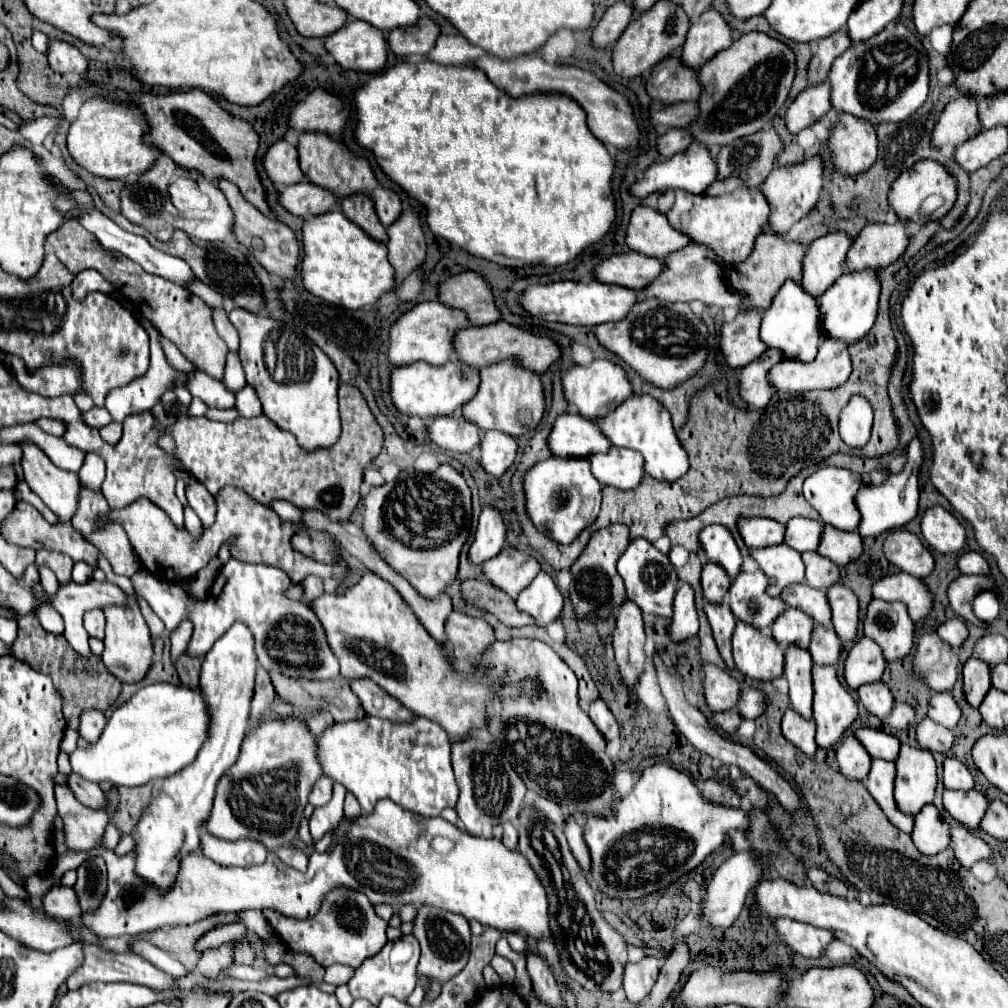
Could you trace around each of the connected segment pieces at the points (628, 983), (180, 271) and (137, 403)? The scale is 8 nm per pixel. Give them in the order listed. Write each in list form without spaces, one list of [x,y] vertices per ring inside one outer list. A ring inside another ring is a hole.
[[[644,958],[636,964],[626,964],[624,970],[624,992],[630,1002],[640,1004],[652,990],[658,976],[658,962],[656,958]]]
[[[84,212],[84,214],[78,214],[78,220],[84,224],[84,228],[88,228],[92,234],[96,234],[96,238],[102,242],[104,248],[112,248],[112,250],[122,252],[122,254],[128,256],[130,260],[138,262],[146,272],[158,274],[158,276],[162,276],[162,278],[166,278],[166,280],[172,280],[174,284],[178,284],[178,286],[182,286],[182,288],[188,288],[188,286],[196,280],[194,272],[190,270],[190,266],[188,266],[182,258],[170,256],[170,254],[166,254],[166,252],[162,252],[162,250],[156,250],[154,246],[150,246],[150,242],[148,242],[146,238],[126,232],[124,228],[120,228],[114,220],[110,220],[110,218],[104,216],[102,212]]]
[[[142,318],[141,324],[150,338],[149,348],[152,358],[150,358],[149,369],[145,375],[136,378],[125,387],[114,388],[114,390],[108,392],[106,402],[104,402],[104,408],[110,412],[112,420],[118,420],[118,422],[122,422],[126,414],[130,416],[130,414],[134,414],[134,412],[142,412],[142,410],[148,410],[148,408],[152,408],[154,404],[158,404],[160,398],[162,398],[162,394],[170,388],[170,384],[182,384],[182,386],[184,386],[186,380],[188,380],[188,374],[186,374],[186,372],[176,370],[176,368],[166,360],[166,356],[164,356],[164,352],[162,352],[160,344],[158,344],[158,332],[156,332],[151,322],[146,318]]]

